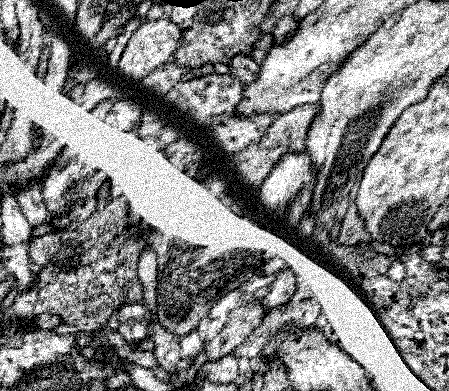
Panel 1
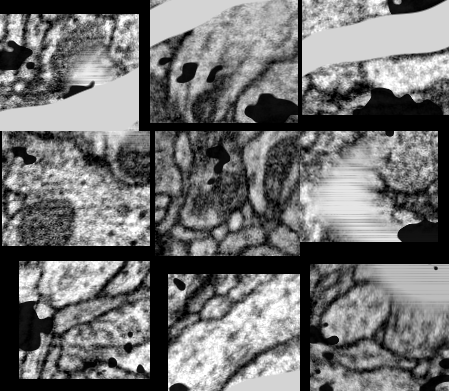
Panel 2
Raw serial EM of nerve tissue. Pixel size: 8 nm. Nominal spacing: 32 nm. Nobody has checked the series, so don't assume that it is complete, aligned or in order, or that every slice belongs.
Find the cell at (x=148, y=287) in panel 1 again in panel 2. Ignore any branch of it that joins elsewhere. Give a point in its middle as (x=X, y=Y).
(x=183, y=153)

